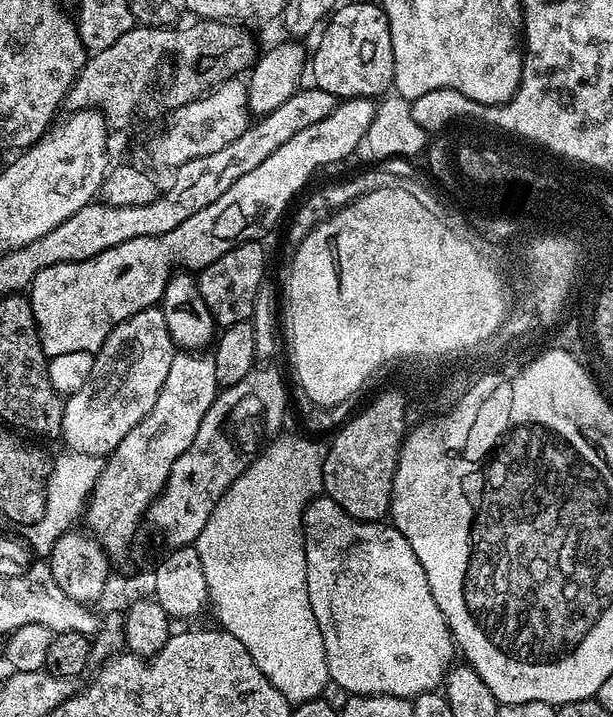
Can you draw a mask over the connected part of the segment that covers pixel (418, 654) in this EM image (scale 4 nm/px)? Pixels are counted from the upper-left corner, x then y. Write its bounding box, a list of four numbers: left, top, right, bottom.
[304,494,454,698]

